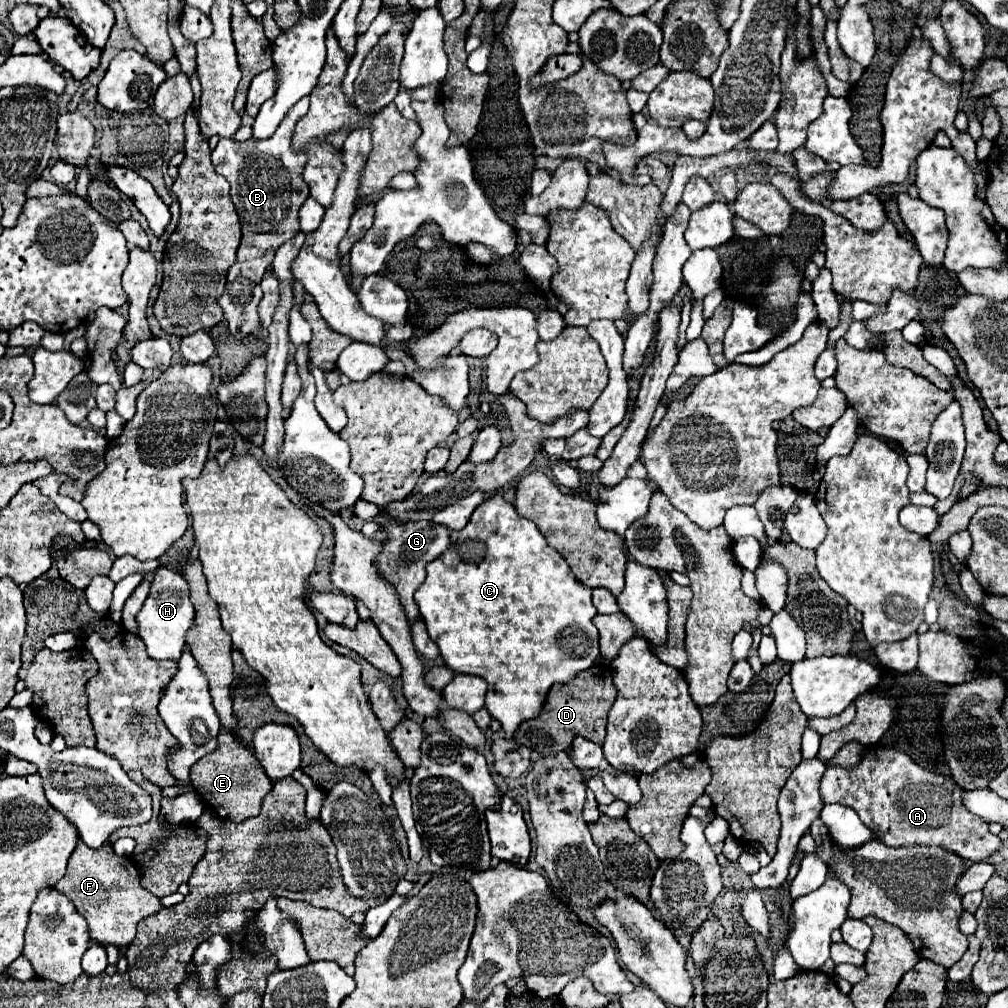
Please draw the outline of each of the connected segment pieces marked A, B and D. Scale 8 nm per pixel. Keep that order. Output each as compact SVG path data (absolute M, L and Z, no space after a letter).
M867 747L865 757L853 769L827 765L821 779L823 803L853 807L885 845L941 845L971 863L985 861L999 849L1001 839L989 831L989 825L981 817L965 811L961 795L963 789L953 777L935 775L913 763L909 755L883 747Z
M303 97L289 109L289 113L269 139L249 139L243 143L235 139L219 139L213 151L213 167L231 185L231 199L237 207L243 227L237 261L261 257L267 249L279 249L279 245L299 233L299 207L309 197L309 185L305 183L305 179L301 179L307 155L293 149L291 137L297 121L307 113L307 109L309 97Z
M595 665L595 667L579 673L569 683L553 685L547 695L547 703L545 703L541 715L531 721L521 723L519 731L515 733L517 743L521 743L533 751L539 751L541 755L553 755L553 753L561 753L561 751L567 753L577 735L581 735L597 745L603 745L607 713L617 697L617 689L613 685L611 673L613 671L609 665Z

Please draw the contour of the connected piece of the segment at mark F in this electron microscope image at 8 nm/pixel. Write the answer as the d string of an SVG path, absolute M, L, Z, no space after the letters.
M79 839L75 851L69 857L67 873L55 883L55 889L75 903L77 911L89 925L91 939L101 945L111 943L115 947L127 947L135 937L137 923L163 909L159 899L141 887L137 865L129 857L115 855L109 843L99 849L89 849Z

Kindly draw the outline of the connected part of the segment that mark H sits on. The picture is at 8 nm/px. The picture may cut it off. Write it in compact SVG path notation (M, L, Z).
M159 567L155 571L155 579L151 583L149 597L137 615L137 625L139 625L137 635L147 645L149 657L179 661L179 657L187 645L185 635L193 627L193 621L195 621L195 609L193 609L193 603L189 601L189 585L187 585L185 577L167 567Z

